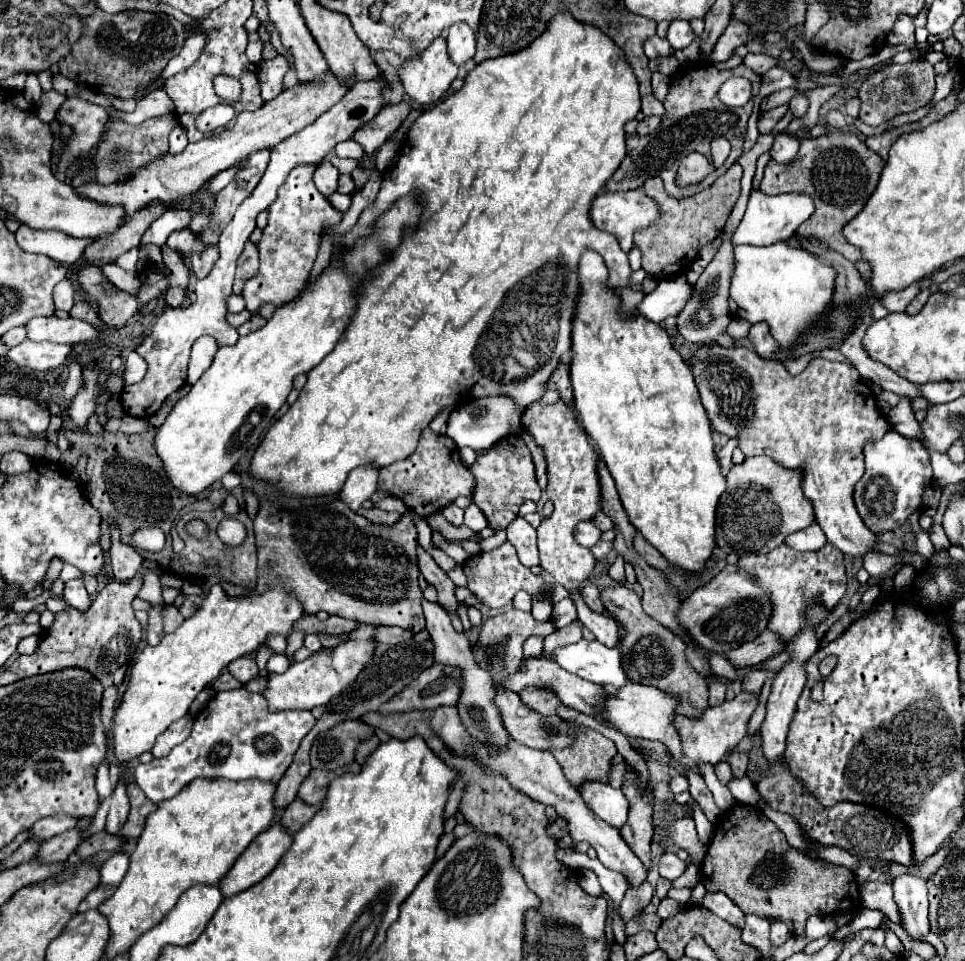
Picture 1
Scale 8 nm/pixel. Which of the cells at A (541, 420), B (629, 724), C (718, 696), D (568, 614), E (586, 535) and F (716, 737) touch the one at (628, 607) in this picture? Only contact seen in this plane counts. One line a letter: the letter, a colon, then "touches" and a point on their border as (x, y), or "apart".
A: touches (620, 625)
B: touches (661, 690)
C: touches (708, 695)
D: apart
E: apart
F: touches (691, 717)

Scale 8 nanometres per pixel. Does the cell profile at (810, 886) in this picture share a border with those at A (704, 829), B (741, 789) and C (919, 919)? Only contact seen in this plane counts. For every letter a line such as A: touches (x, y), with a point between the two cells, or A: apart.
A: touches (712, 834)
B: touches (747, 804)
C: apart

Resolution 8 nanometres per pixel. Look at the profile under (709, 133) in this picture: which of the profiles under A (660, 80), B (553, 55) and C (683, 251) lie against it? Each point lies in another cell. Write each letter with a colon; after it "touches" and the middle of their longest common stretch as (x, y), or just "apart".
A: touches (668, 92)
B: touches (620, 162)
C: touches (665, 187)

